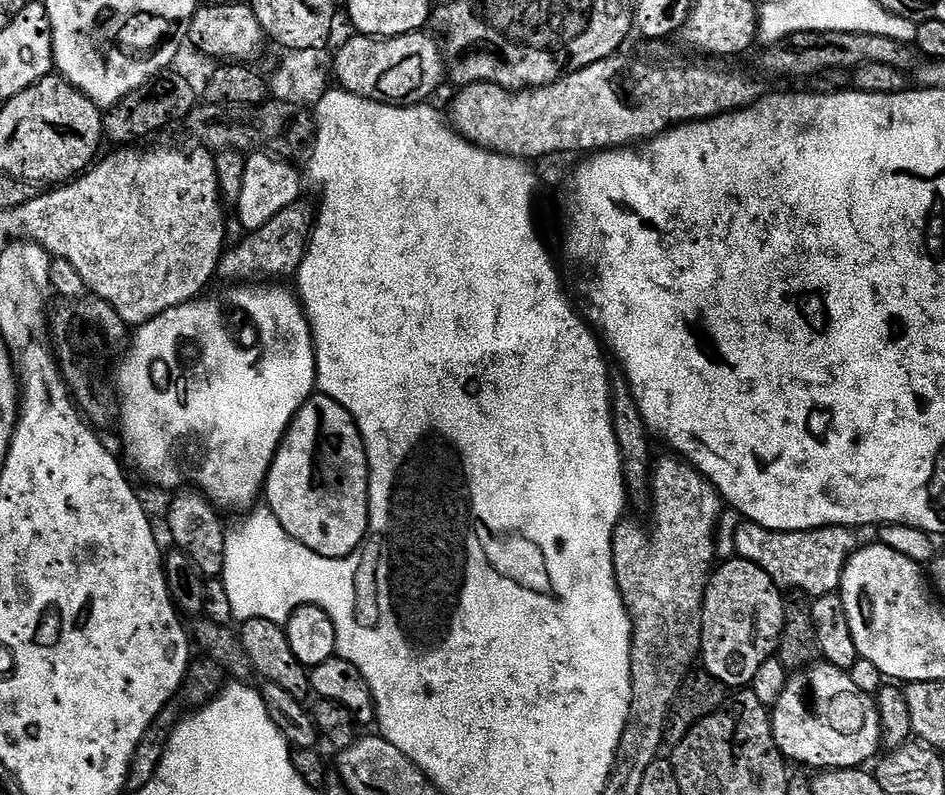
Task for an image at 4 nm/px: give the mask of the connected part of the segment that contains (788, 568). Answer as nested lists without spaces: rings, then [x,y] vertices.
[[[740,522],[736,528],[735,555],[753,560],[759,568],[766,570],[766,574],[770,574],[772,581],[781,589],[787,590],[792,580],[800,580],[796,584],[797,593],[809,597],[824,596],[839,589],[844,567],[858,547],[856,535],[853,529],[831,526],[813,528],[809,532],[777,532],[771,536],[766,528],[759,528],[751,522]]]

